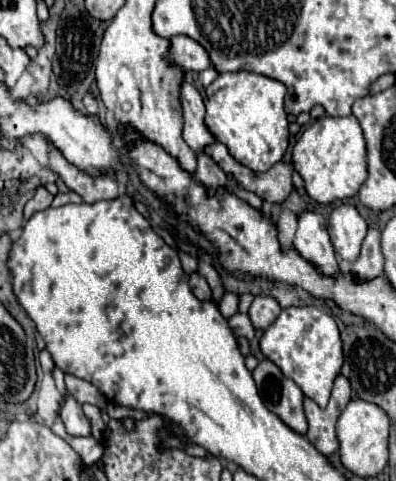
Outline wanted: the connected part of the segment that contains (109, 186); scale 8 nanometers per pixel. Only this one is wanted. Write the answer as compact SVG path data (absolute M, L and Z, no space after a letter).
M56 145L48 147L48 169L58 173L66 187L70 191L76 191L86 203L96 203L102 199L114 199L118 195L118 185L116 181L108 175L88 175L86 171L78 169L66 157Z

